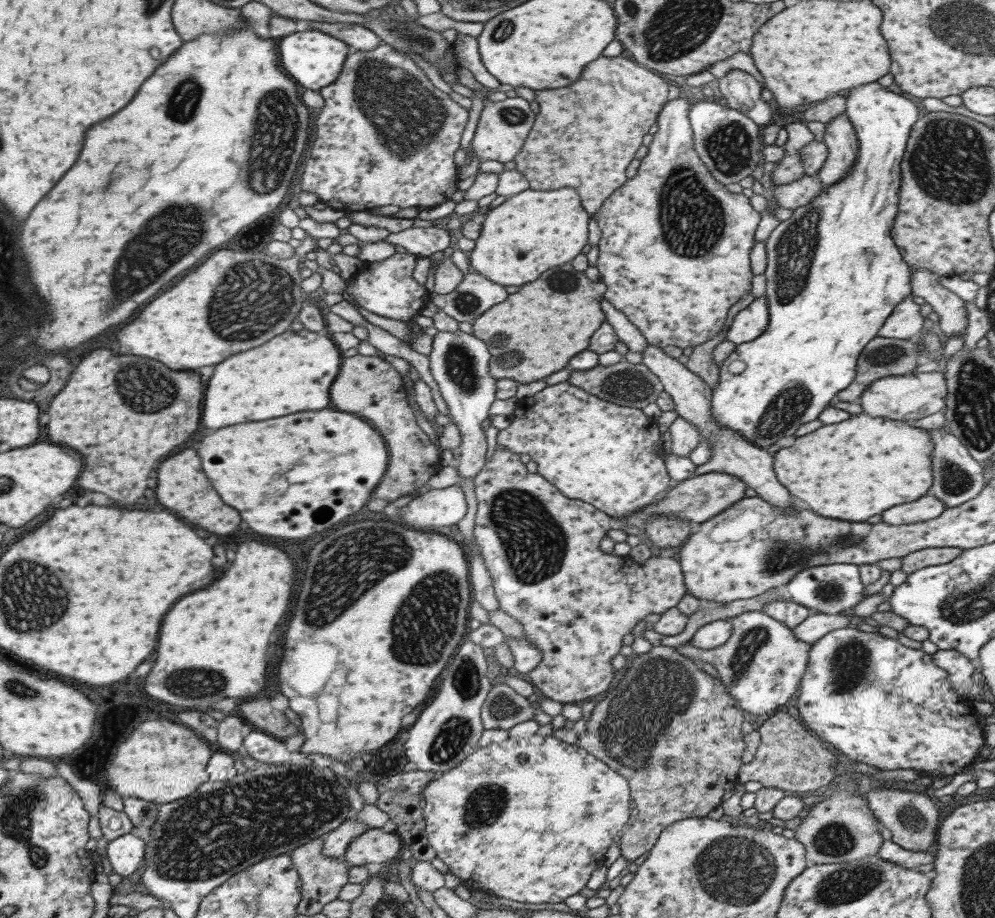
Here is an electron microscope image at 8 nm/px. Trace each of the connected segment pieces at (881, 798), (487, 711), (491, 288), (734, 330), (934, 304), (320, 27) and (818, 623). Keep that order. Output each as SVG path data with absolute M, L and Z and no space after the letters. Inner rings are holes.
M874 788L866 792L866 802L872 815L882 827L891 833L891 842L899 848L913 853L926 852L936 842L937 825L942 814L939 809L920 792L904 791L890 788Z
M501 680L491 685L480 708L480 721L485 730L509 730L524 720L534 720L531 702L507 687Z
M469 271L447 294L441 309L457 322L468 322L493 305L503 302L508 292L504 286L487 280L482 274Z
M758 297L735 314L725 333L725 339L734 345L748 343L765 330L767 323L768 308L765 297Z
M909 266L911 296L923 298L931 306L931 310L938 316L939 330L945 336L964 334L967 326L967 312L965 303L956 294L939 286L934 272L927 272L924 268Z
M306 22L306 24L307 28L328 33L348 46L353 46L357 51L370 51L381 42L374 32L361 24L327 24L327 22Z
M813 612L807 615L803 622L792 628L793 638L811 646L828 632L849 626L849 622L851 622L851 618L847 618L842 613Z

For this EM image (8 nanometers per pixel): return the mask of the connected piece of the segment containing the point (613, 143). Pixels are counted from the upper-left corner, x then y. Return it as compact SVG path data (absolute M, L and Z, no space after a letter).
M601 55L583 68L581 76L573 84L565 88L534 91L534 100L539 104L539 110L534 114L534 123L519 154L514 158L514 169L527 179L529 189L552 191L567 186L575 188L581 198L581 206L589 214L595 212L601 203L626 181L625 168L641 146L641 138L649 132L651 125L656 123L658 112L667 98L667 86L668 81L665 78L655 75L635 61L620 55L611 58Z

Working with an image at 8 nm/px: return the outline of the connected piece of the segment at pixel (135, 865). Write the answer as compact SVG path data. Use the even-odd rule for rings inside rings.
M125 833L107 842L105 858L111 866L112 873L120 877L128 877L139 869L143 861L144 841L133 834Z

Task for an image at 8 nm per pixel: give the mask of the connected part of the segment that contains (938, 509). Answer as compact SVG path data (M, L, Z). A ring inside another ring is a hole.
M932 495L921 496L915 502L907 502L907 504L895 506L895 508L887 508L881 514L881 522L891 526L913 524L937 518L943 513L943 510L943 504L937 498Z

